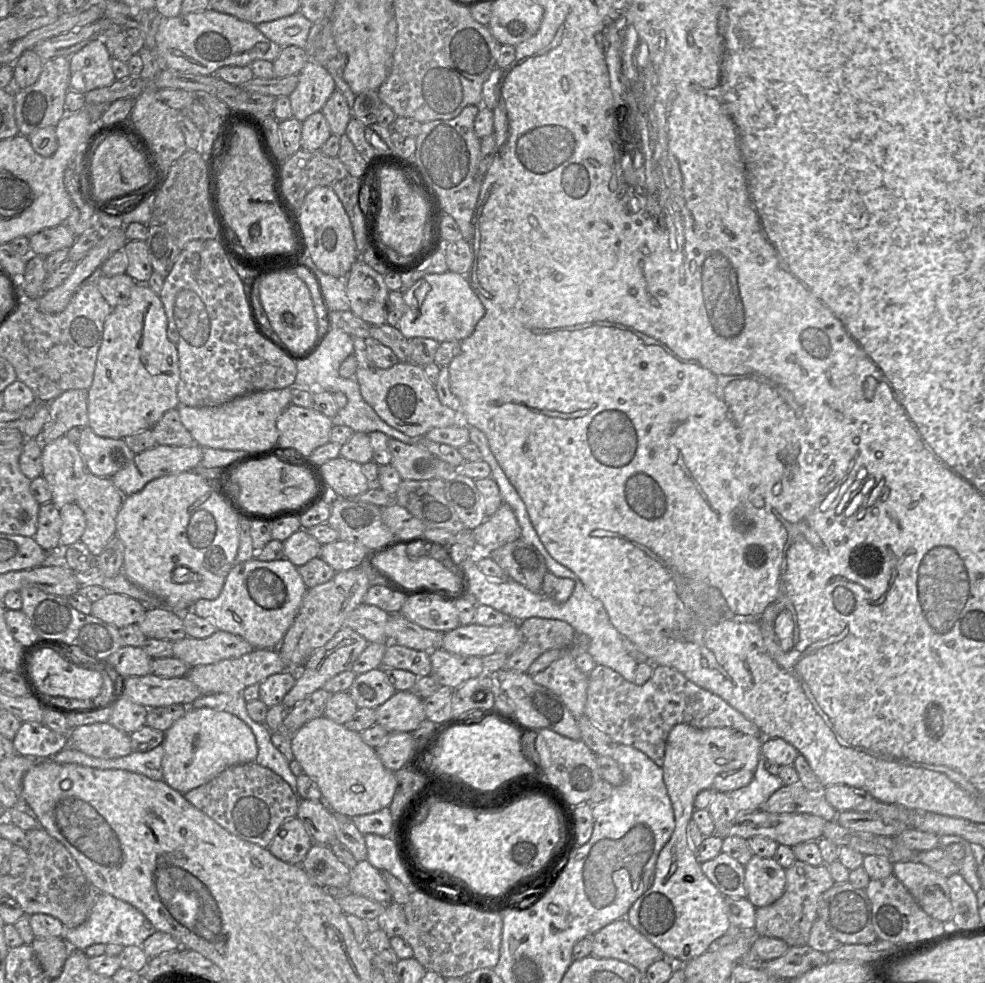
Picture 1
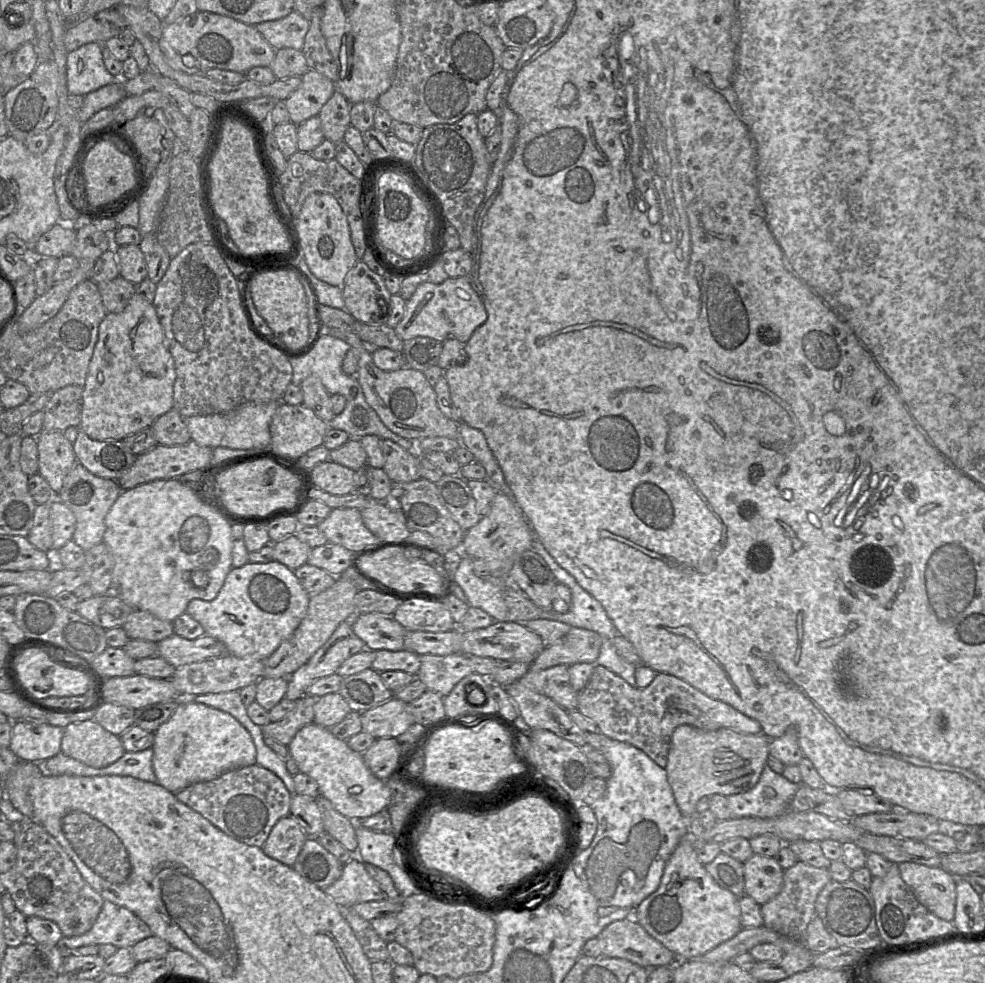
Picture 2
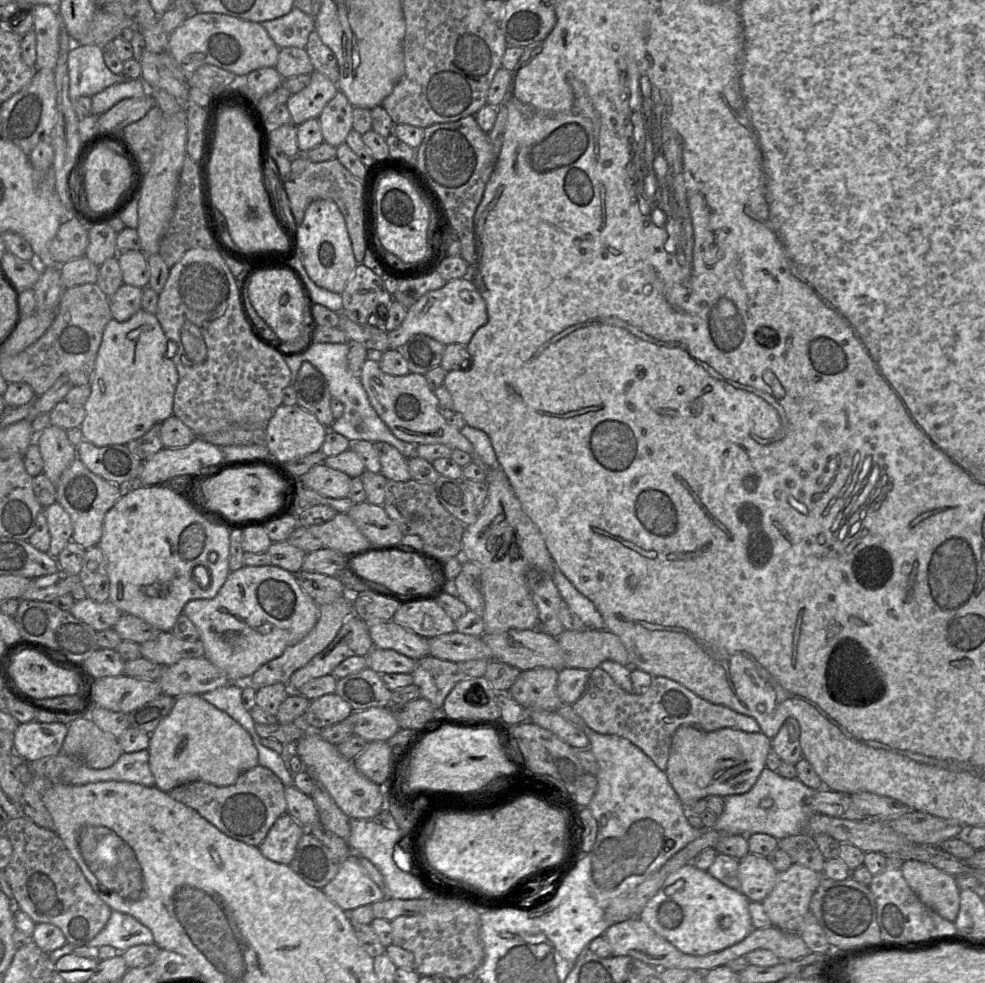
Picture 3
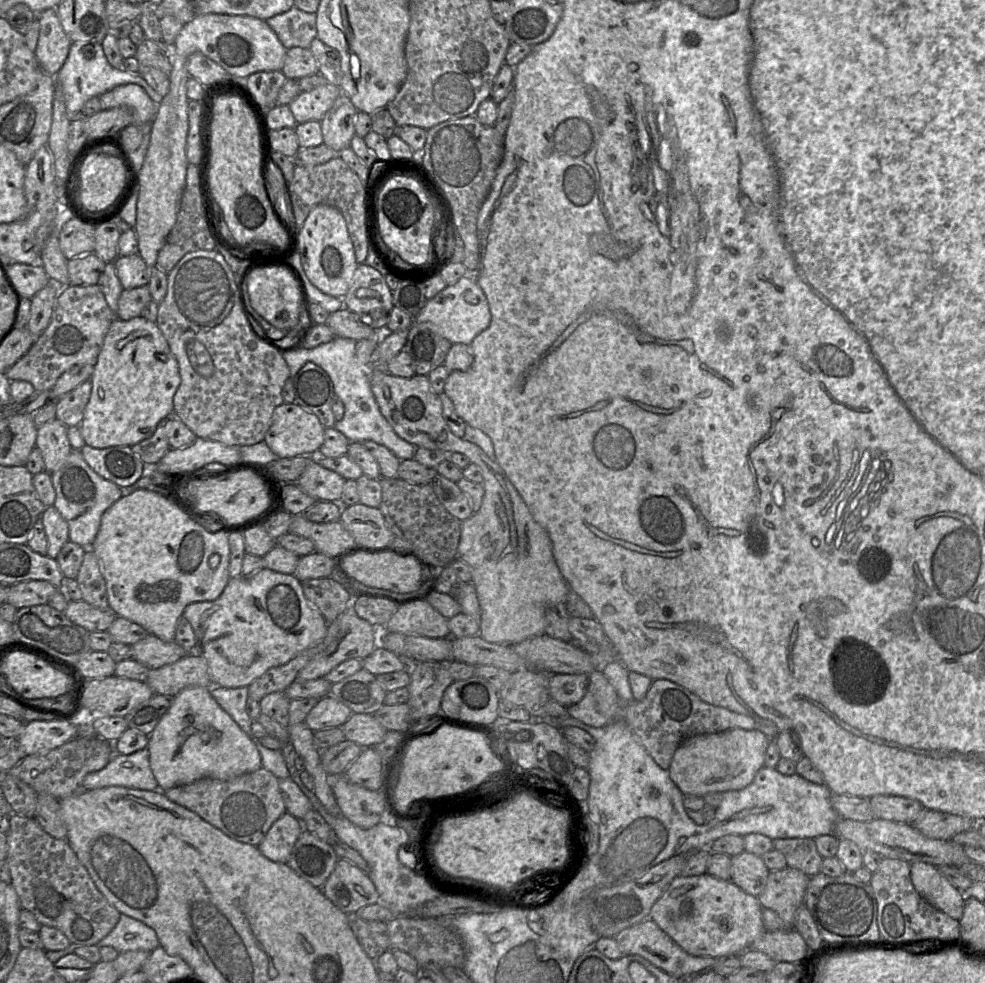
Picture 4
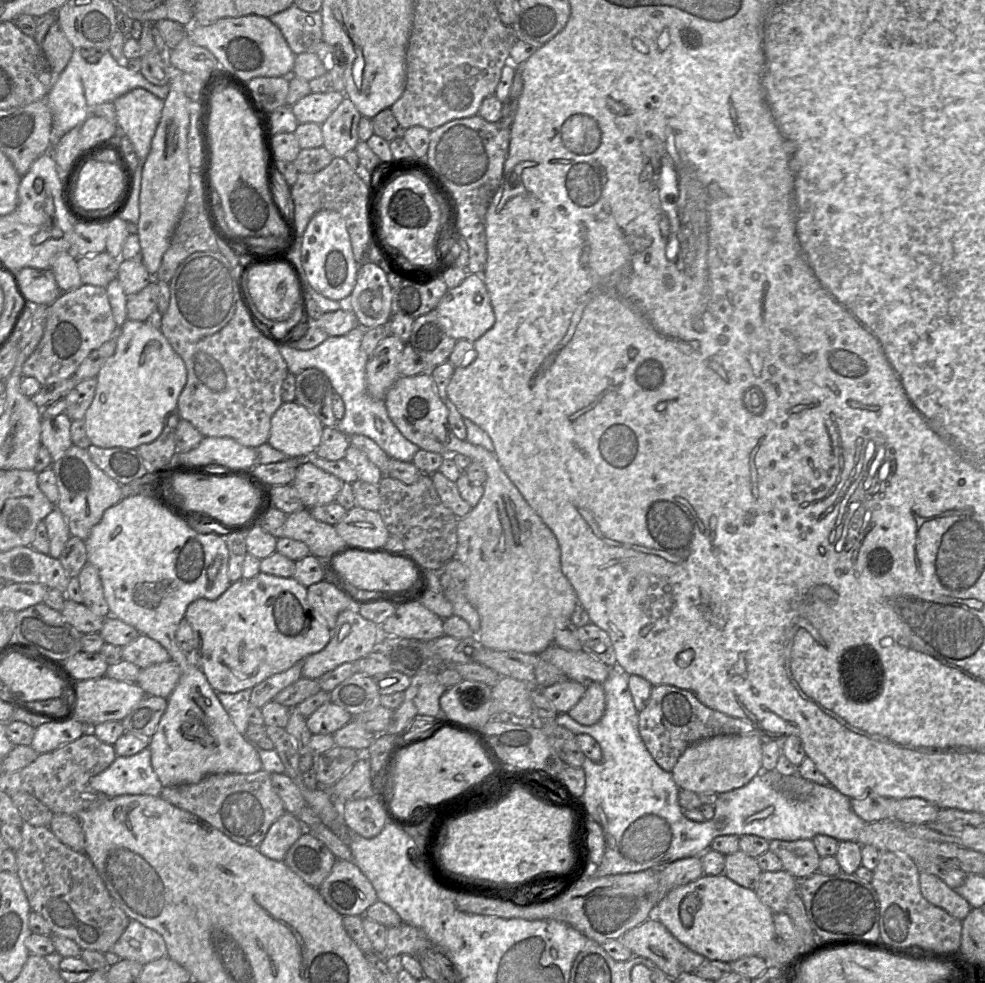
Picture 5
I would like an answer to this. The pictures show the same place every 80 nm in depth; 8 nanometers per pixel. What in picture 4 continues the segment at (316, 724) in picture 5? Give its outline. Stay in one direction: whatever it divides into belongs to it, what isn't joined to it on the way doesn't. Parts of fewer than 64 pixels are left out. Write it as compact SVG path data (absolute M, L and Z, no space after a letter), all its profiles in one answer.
M327 695L318 700L317 704L308 713L305 724L313 731L341 727L352 716L352 710Z

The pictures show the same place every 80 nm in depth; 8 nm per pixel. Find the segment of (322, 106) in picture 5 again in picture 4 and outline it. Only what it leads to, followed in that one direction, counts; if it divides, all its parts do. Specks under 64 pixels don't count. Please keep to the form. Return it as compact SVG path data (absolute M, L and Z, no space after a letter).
M329 82L308 92L301 92L288 106L298 124L321 121L342 94L340 86Z

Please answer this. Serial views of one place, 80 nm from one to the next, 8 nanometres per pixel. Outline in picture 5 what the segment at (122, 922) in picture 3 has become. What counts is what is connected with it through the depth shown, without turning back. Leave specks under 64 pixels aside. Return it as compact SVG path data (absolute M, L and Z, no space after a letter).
M130 919L111 951L121 959L133 960L142 965L168 956L163 937L155 930L133 919Z

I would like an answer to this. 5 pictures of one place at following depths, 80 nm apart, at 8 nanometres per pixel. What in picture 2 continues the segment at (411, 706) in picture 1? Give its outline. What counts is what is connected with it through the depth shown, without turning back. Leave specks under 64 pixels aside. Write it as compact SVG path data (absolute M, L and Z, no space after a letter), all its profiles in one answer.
M395 697L361 712L362 731L375 739L396 738L415 723L409 703Z

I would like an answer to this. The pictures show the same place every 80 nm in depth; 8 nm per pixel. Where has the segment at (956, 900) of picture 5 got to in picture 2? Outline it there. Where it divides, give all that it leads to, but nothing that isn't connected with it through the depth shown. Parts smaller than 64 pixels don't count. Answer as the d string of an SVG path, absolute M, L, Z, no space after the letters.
M903 862L898 864L901 877L906 885L916 896L917 900L937 917L952 922L956 911L956 878L941 867L929 867L926 865Z

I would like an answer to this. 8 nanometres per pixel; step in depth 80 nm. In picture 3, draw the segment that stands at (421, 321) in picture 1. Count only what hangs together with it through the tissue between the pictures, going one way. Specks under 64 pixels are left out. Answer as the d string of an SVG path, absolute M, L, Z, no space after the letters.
M470 266L470 278L463 277L448 281L445 286L424 294L414 305L407 310L407 315L401 325L388 332L390 349L399 349L413 335L424 334L445 345L459 343L468 345L475 332L488 321L488 312L485 300L472 281L472 267Z

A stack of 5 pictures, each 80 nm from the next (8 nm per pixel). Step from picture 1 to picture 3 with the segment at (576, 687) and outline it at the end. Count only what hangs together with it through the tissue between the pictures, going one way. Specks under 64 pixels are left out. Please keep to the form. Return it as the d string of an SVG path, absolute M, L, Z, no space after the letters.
M552 668L521 671L507 693L526 710L557 711L563 704L556 690L559 671Z

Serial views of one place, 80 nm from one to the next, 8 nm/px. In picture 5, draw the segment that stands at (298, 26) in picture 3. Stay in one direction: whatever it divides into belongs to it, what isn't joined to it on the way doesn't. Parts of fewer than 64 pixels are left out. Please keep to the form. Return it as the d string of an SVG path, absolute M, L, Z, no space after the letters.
M292 5L288 9L268 17L282 32L295 55L316 53L322 40L322 16L318 12L306 12Z

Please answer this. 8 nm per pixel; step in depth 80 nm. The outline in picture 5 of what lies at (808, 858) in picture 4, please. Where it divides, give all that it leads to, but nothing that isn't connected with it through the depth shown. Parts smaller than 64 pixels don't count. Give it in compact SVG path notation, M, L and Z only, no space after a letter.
M812 839L772 840L769 842L769 851L779 857L783 870L796 879L804 879L818 872L821 857Z

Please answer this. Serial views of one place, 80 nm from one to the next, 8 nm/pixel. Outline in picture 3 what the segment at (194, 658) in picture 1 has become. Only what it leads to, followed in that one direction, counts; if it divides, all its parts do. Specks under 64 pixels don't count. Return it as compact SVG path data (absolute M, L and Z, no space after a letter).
M161 632L155 639L140 644L141 657L160 666L169 666L182 659L204 657L204 645L200 640L188 642L173 635L172 632Z

